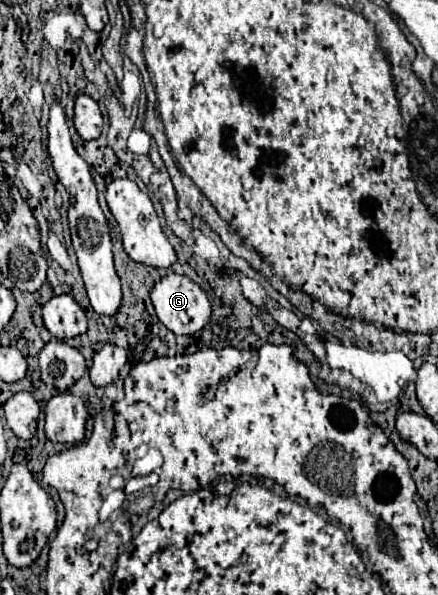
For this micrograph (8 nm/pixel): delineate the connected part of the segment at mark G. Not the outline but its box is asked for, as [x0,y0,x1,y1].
[152,273,212,335]

